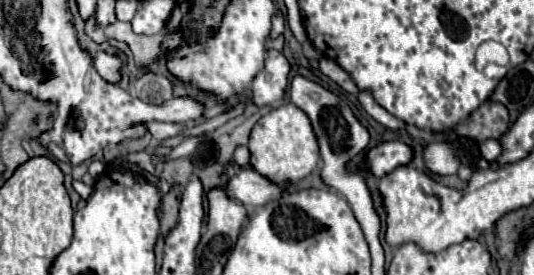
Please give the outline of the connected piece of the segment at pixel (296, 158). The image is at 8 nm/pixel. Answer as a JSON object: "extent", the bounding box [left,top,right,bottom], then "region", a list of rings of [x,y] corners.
{"extent":[247,103,321,183],"region":[[[291,103],[281,105],[273,111],[269,111],[267,115],[263,115],[255,123],[247,147],[251,151],[253,169],[259,171],[263,177],[269,177],[275,183],[301,181],[303,177],[307,177],[315,169],[315,165],[321,157],[319,143],[317,143],[317,137],[313,133],[309,117]]]}

